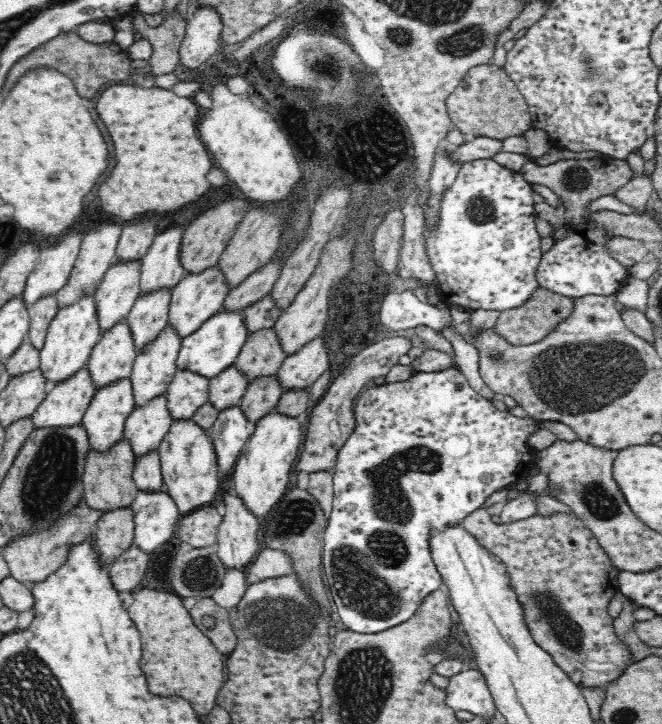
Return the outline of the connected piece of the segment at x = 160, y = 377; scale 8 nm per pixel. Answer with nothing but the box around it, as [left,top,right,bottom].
[130,322,182,407]

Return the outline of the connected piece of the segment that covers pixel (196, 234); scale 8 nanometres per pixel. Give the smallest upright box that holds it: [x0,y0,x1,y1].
[181,198,252,272]

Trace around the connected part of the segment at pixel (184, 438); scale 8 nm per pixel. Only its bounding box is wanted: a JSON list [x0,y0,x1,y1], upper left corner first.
[157,418,220,515]

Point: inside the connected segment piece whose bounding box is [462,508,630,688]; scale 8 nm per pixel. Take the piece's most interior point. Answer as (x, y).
(563, 580)

